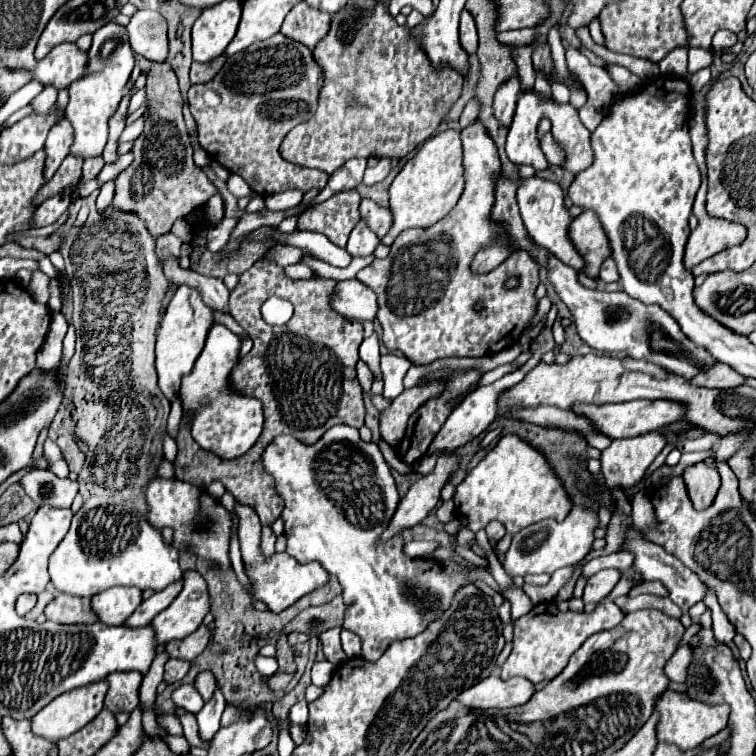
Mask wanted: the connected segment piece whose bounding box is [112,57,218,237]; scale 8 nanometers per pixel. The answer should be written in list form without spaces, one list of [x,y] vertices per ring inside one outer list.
[[[138,57],[138,65],[148,73],[146,101],[150,103],[150,109],[146,111],[148,119],[144,133],[132,147],[134,161],[116,179],[112,207],[118,211],[136,213],[144,219],[150,235],[160,237],[170,233],[176,219],[186,219],[192,211],[204,209],[204,203],[216,195],[218,189],[192,161],[190,137],[182,117],[184,101],[172,67],[168,63],[152,63],[144,57]]]

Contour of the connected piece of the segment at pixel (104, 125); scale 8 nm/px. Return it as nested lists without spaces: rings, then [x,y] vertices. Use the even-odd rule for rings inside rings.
[[[110,21],[108,25],[98,29],[94,33],[88,57],[88,75],[70,85],[70,103],[66,107],[66,117],[70,119],[76,133],[70,151],[82,155],[84,159],[102,155],[102,149],[108,141],[108,119],[118,109],[118,103],[124,97],[126,81],[134,67],[134,51],[126,27]]]

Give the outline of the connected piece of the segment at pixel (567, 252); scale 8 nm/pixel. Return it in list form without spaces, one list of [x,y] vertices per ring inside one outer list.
[[[530,177],[530,179],[522,181],[516,197],[518,197],[522,221],[530,233],[530,237],[534,239],[534,243],[548,249],[552,255],[558,255],[558,259],[562,259],[562,263],[566,263],[566,265],[574,267],[578,273],[582,273],[584,271],[584,259],[576,251],[576,247],[572,245],[570,235],[568,235],[572,217],[564,205],[564,191],[560,189],[560,185],[552,183],[552,181],[544,181],[540,177]]]

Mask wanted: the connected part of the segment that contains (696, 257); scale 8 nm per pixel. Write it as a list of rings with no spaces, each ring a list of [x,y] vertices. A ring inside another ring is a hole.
[[[702,175],[702,185],[698,189],[692,208],[694,215],[698,217],[698,227],[690,233],[684,253],[684,265],[688,269],[724,251],[726,247],[734,247],[746,239],[746,227],[706,215],[706,193],[708,193],[707,176]]]

